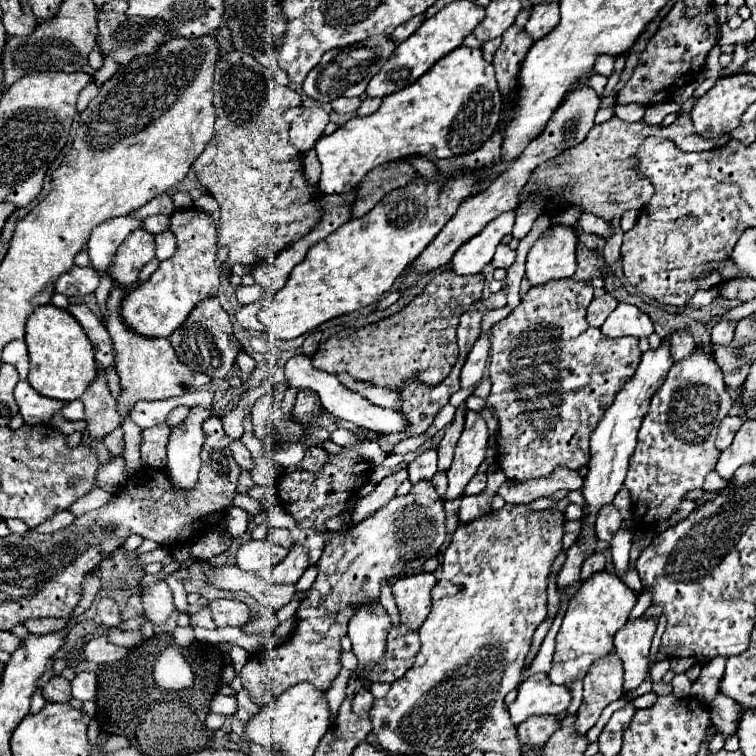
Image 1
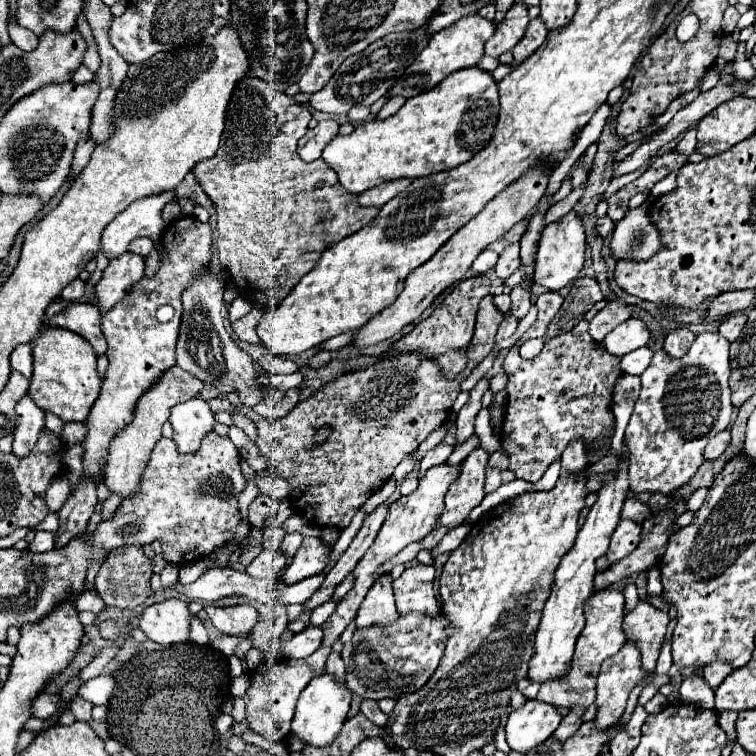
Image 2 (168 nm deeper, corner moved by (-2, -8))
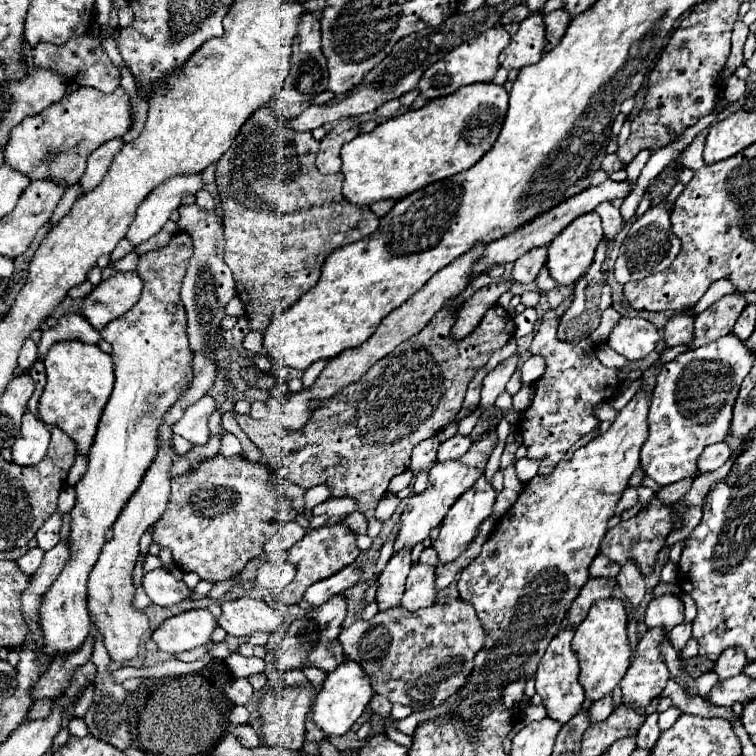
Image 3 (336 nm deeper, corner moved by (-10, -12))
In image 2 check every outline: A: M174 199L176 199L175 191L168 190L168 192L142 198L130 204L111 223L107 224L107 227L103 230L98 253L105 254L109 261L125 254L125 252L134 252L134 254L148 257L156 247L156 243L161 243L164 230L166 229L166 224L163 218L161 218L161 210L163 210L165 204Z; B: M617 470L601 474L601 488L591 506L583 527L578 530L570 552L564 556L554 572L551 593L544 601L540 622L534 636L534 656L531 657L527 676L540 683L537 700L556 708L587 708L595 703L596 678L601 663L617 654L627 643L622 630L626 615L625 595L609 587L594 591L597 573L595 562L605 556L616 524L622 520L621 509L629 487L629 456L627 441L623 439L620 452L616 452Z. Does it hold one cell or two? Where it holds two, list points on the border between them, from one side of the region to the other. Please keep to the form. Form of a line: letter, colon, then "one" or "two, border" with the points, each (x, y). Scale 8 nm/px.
A: two, border (155, 243), (149, 236), (139, 236), (129, 245), (128, 251)
B: two, border (594, 591), (583, 608), (585, 622), (578, 634), (569, 667), (559, 677), (540, 683)

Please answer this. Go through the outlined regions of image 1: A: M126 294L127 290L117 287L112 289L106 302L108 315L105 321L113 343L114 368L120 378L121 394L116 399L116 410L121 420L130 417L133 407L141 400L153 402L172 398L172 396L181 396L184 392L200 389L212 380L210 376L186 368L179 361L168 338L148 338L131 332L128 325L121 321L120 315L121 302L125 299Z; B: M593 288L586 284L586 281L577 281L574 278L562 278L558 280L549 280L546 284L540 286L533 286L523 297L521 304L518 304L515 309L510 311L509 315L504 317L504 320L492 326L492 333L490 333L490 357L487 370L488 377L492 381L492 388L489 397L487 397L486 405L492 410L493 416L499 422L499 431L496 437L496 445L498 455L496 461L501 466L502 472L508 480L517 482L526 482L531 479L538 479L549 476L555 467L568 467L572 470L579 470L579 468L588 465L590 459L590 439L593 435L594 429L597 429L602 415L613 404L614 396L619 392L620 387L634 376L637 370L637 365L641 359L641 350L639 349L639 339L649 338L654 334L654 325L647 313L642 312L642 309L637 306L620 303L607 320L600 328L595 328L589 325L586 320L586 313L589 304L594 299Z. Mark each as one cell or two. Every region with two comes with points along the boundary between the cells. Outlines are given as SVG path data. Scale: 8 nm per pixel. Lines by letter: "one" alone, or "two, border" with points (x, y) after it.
A: one
B: two, border (601, 329), (605, 335), (611, 338), (631, 335), (638, 339)

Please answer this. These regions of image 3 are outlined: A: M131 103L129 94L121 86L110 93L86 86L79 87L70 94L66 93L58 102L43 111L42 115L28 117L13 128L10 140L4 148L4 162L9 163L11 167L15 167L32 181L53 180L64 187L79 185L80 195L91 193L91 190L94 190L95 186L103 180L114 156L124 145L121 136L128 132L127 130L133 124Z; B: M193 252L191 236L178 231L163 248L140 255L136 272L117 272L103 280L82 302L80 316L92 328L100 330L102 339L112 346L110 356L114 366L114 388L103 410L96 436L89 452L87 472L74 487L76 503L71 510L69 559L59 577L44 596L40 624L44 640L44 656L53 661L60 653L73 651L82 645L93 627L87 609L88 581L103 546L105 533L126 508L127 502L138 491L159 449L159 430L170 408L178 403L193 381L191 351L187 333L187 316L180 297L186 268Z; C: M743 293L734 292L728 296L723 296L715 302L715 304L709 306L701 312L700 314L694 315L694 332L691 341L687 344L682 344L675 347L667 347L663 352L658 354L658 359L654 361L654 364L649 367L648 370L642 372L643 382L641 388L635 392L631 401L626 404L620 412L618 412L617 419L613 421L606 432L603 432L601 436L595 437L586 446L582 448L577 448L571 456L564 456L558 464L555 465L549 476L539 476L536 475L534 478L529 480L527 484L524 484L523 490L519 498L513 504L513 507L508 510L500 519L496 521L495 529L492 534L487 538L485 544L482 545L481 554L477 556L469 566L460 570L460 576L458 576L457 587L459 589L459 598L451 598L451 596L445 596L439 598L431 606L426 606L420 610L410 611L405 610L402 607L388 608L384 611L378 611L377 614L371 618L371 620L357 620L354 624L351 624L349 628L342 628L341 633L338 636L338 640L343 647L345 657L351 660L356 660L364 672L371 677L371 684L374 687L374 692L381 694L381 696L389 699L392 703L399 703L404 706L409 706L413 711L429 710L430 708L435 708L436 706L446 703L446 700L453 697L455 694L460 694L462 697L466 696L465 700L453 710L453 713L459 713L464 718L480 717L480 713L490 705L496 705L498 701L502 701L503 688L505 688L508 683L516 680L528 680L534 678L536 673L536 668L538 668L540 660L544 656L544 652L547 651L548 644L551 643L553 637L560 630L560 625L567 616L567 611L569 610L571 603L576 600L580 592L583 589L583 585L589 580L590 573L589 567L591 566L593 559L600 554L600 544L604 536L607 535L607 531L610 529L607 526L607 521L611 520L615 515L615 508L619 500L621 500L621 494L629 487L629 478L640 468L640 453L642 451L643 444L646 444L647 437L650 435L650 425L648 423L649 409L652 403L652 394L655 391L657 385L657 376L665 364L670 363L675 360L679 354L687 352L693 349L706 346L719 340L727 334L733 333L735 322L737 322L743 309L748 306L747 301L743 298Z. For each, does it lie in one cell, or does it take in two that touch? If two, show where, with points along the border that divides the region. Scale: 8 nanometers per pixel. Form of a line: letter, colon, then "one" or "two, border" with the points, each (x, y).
A: two, border (120, 139), (114, 137), (105, 141), (86, 159), (84, 172), (76, 184)
B: two, border (136, 272), (142, 282), (140, 296), (128, 309), (110, 321), (100, 331)
C: two, border (459, 597), (473, 606), (485, 632), (482, 649), (473, 658), (473, 670), (459, 692)

